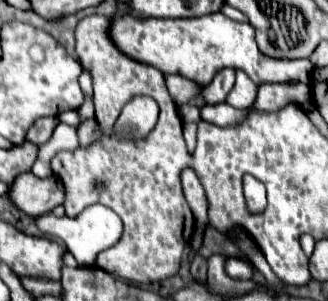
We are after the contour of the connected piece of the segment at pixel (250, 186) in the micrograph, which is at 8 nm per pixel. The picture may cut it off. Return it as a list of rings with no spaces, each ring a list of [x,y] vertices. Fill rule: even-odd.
[[[249,174],[244,175],[243,190],[250,212],[262,212],[266,208],[266,189],[257,179]]]

